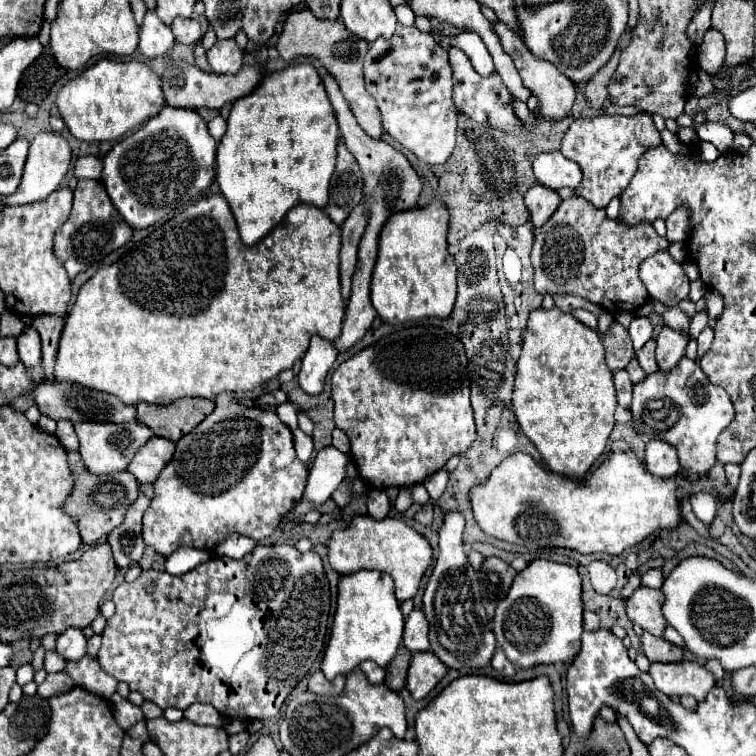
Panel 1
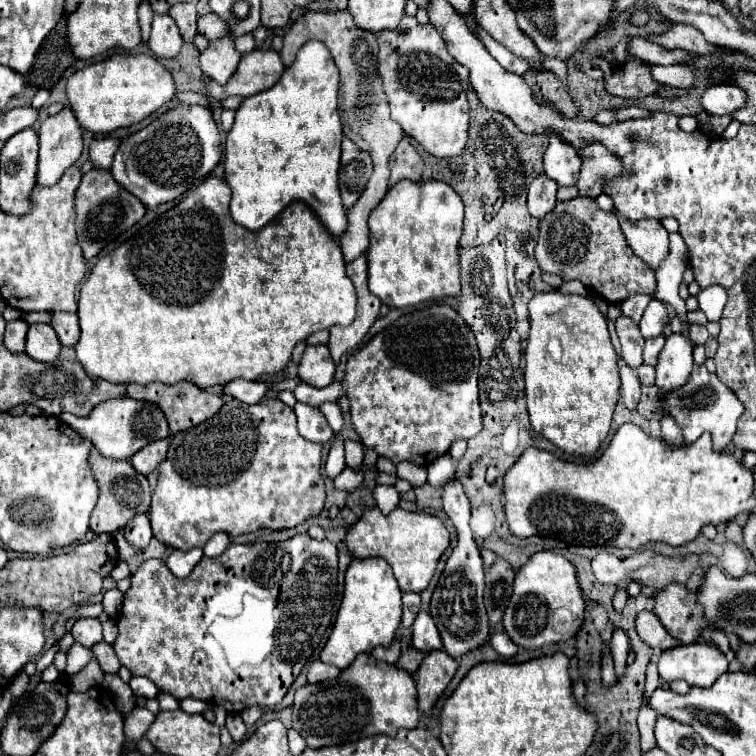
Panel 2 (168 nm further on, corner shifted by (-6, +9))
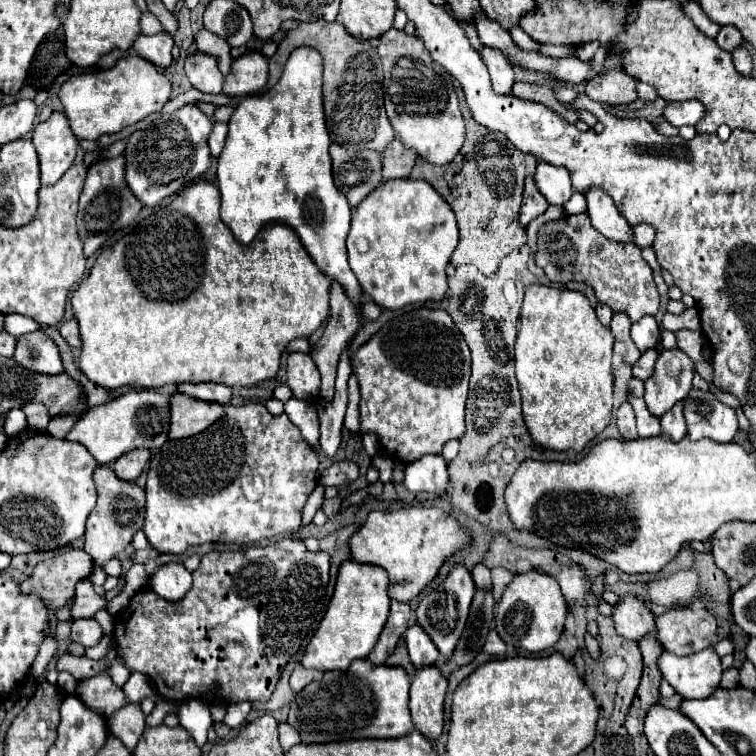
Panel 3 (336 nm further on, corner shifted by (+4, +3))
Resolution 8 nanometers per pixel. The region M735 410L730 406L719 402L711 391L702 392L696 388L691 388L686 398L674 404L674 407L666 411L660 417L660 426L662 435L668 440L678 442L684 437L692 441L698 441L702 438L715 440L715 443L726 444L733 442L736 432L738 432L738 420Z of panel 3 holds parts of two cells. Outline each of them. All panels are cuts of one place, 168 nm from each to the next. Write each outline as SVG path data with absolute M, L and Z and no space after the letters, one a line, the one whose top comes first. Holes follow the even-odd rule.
M691 388L681 402L690 440L707 438L721 444L733 442L739 430L735 410L719 402L711 391Z
M677 402L674 407L660 417L662 435L668 440L678 442L687 437L687 427L683 416L683 402Z

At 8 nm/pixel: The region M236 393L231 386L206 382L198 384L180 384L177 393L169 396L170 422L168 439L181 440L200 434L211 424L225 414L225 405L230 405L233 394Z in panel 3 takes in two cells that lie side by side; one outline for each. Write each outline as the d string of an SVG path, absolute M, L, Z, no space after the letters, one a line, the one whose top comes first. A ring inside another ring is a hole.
M206 382L198 384L180 384L177 387L177 393L187 394L196 400L218 403L222 405L230 405L232 396L236 393L231 386L217 384L215 382Z
M176 393L169 396L169 411L168 439L179 441L209 428L225 414L225 405Z

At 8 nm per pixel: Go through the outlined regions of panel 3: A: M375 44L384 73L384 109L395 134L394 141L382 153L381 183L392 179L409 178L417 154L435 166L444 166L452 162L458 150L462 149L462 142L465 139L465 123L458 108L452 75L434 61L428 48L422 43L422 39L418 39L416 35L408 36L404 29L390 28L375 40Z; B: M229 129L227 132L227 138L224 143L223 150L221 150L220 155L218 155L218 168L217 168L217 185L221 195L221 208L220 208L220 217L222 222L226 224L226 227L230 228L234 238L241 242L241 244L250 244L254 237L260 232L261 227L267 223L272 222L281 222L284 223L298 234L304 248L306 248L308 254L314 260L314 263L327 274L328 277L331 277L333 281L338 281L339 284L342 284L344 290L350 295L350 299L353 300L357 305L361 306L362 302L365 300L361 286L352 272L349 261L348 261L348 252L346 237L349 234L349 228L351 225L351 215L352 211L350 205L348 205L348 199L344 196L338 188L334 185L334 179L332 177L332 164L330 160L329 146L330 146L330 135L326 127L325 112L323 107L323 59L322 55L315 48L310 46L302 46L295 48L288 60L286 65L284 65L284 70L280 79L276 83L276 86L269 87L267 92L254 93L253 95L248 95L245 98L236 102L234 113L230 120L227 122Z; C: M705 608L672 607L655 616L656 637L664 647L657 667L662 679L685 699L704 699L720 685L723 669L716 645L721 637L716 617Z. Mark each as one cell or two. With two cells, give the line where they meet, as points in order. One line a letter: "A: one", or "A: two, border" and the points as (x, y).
A: two, border (395, 139), (399, 139), (407, 147), (411, 147), (416, 154)
B: one
C: two, border (715, 647), (708, 646), (685, 655), (664, 651)

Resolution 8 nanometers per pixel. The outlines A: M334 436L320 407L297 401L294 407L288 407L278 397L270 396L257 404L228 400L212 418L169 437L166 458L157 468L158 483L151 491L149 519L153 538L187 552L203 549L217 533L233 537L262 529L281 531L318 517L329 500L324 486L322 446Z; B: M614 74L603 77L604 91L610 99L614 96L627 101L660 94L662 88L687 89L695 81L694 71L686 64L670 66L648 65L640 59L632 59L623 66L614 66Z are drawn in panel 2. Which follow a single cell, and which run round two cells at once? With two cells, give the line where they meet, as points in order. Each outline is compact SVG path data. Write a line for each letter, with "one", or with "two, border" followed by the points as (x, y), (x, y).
A: two, border (293, 407), (297, 430), (306, 439), (322, 443)
B: two, border (650, 66), (648, 68), (650, 74), (662, 87)

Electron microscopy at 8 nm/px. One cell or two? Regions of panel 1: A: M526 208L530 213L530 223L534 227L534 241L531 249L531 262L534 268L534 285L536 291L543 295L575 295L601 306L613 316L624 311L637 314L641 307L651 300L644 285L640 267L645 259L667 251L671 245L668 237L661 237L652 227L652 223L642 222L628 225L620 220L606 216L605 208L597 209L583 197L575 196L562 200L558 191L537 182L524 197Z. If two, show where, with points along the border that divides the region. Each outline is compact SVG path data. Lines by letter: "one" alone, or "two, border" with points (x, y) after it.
A: two, border (562, 200), (545, 223), (534, 228)

